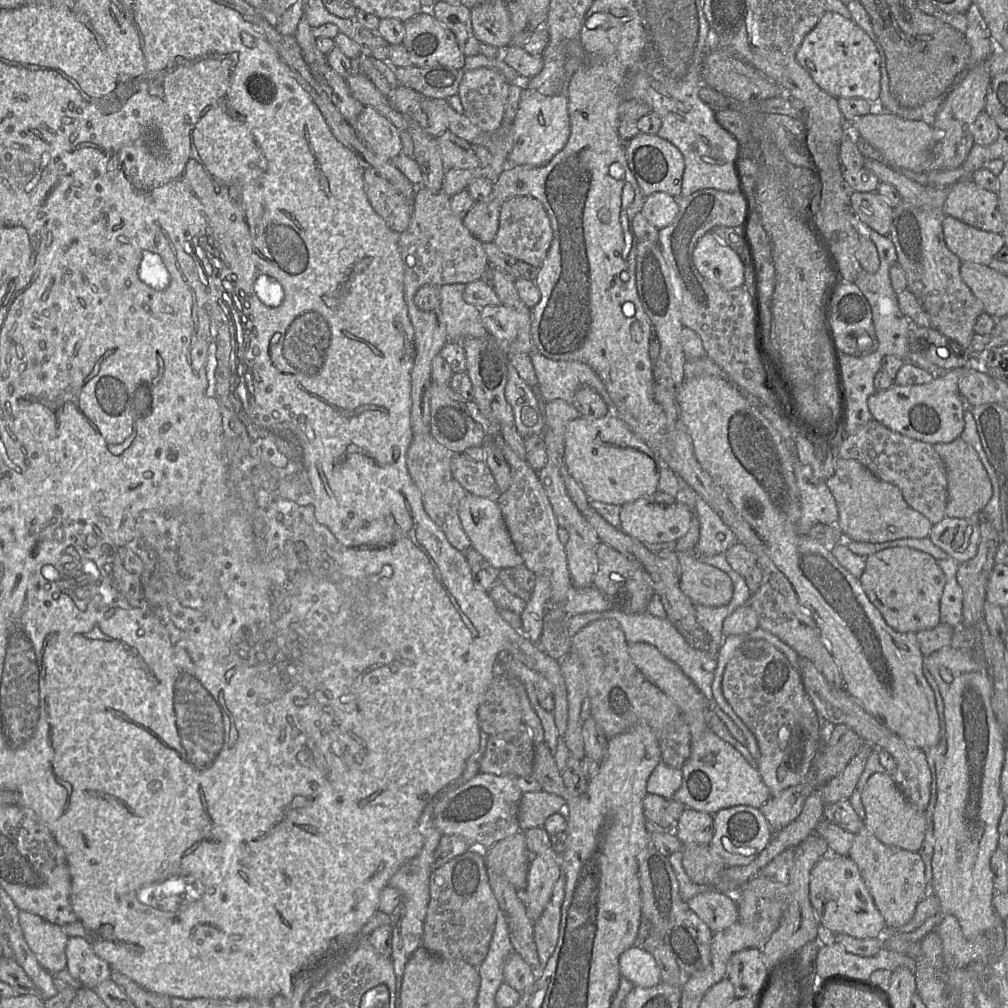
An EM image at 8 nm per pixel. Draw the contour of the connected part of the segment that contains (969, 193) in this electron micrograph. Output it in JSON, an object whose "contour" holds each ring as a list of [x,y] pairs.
{"contour":[[[972,179],[959,180],[948,189],[943,211],[983,231],[1000,234],[1004,228],[997,193],[977,185]]]}

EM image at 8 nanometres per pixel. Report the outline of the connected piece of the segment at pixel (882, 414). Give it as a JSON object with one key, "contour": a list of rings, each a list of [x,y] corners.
{"contour":[[[959,367],[926,384],[898,385],[894,383],[868,398],[868,407],[875,420],[905,436],[932,445],[951,442],[961,436],[965,427],[964,400],[959,391],[959,378],[965,369]]]}

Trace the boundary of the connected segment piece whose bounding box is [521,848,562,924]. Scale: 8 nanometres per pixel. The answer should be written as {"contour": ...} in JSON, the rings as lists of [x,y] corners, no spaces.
{"contour":[[[553,849],[534,856],[529,865],[527,885],[522,899],[531,921],[535,924],[545,910],[561,873],[561,858]]]}

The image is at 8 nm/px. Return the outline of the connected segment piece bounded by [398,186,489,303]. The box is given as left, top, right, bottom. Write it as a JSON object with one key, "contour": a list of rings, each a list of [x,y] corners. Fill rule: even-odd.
{"contour":[[[422,186],[416,188],[409,226],[398,236],[407,303],[412,302],[417,290],[424,285],[467,284],[482,278],[489,265],[483,243],[453,214],[450,199],[442,189],[432,192]]]}

